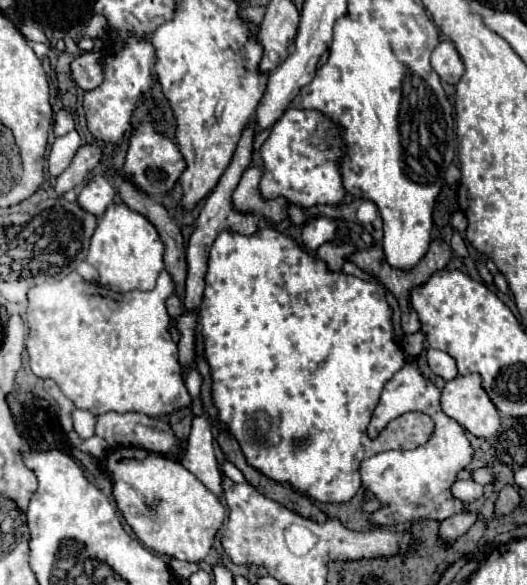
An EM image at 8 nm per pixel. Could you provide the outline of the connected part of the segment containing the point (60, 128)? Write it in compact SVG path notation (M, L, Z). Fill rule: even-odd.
M57 110L55 114L55 124L53 124L53 132L55 136L65 136L67 132L71 132L75 128L75 122L73 122L73 116L67 112L67 110Z

